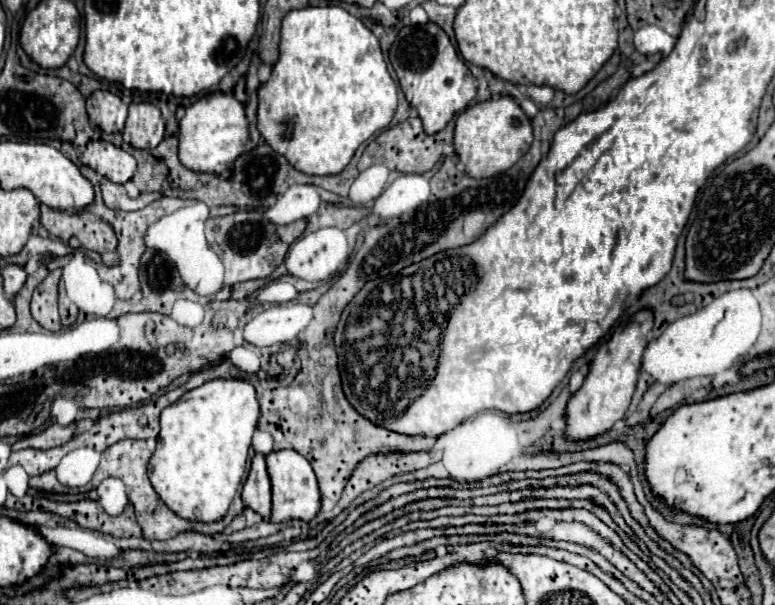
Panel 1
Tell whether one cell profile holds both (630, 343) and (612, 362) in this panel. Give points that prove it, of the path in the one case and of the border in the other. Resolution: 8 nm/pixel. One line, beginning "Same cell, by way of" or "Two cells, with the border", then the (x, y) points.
Same cell, by way of (623, 352)

